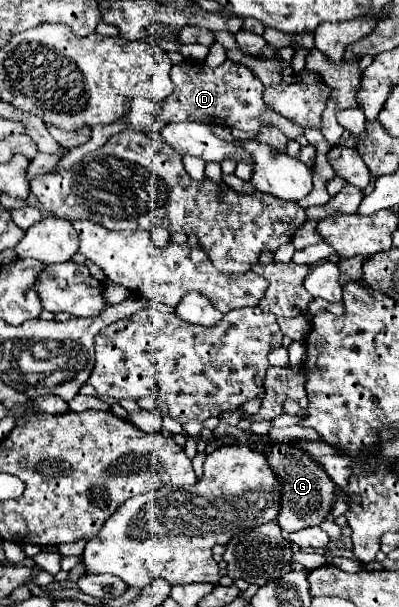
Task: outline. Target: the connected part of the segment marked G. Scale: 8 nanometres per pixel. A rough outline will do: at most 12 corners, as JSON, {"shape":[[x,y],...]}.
{"shape":[[274,443],[286,533],[326,521],[334,481],[306,451]]}

